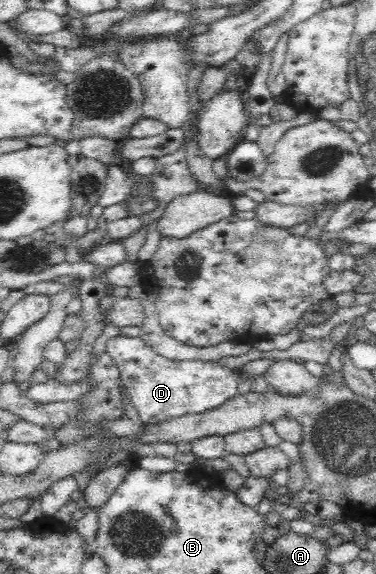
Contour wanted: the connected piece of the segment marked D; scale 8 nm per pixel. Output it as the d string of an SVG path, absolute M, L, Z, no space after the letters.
M116 336L106 339L106 353L117 365L122 384L126 386L126 390L130 394L130 398L132 398L132 404L140 414L140 420L144 424L158 425L158 423L174 419L174 417L182 417L190 413L204 413L222 406L226 401L237 395L240 380L238 380L238 376L234 371L220 367L217 362L170 361L156 354L138 336Z

